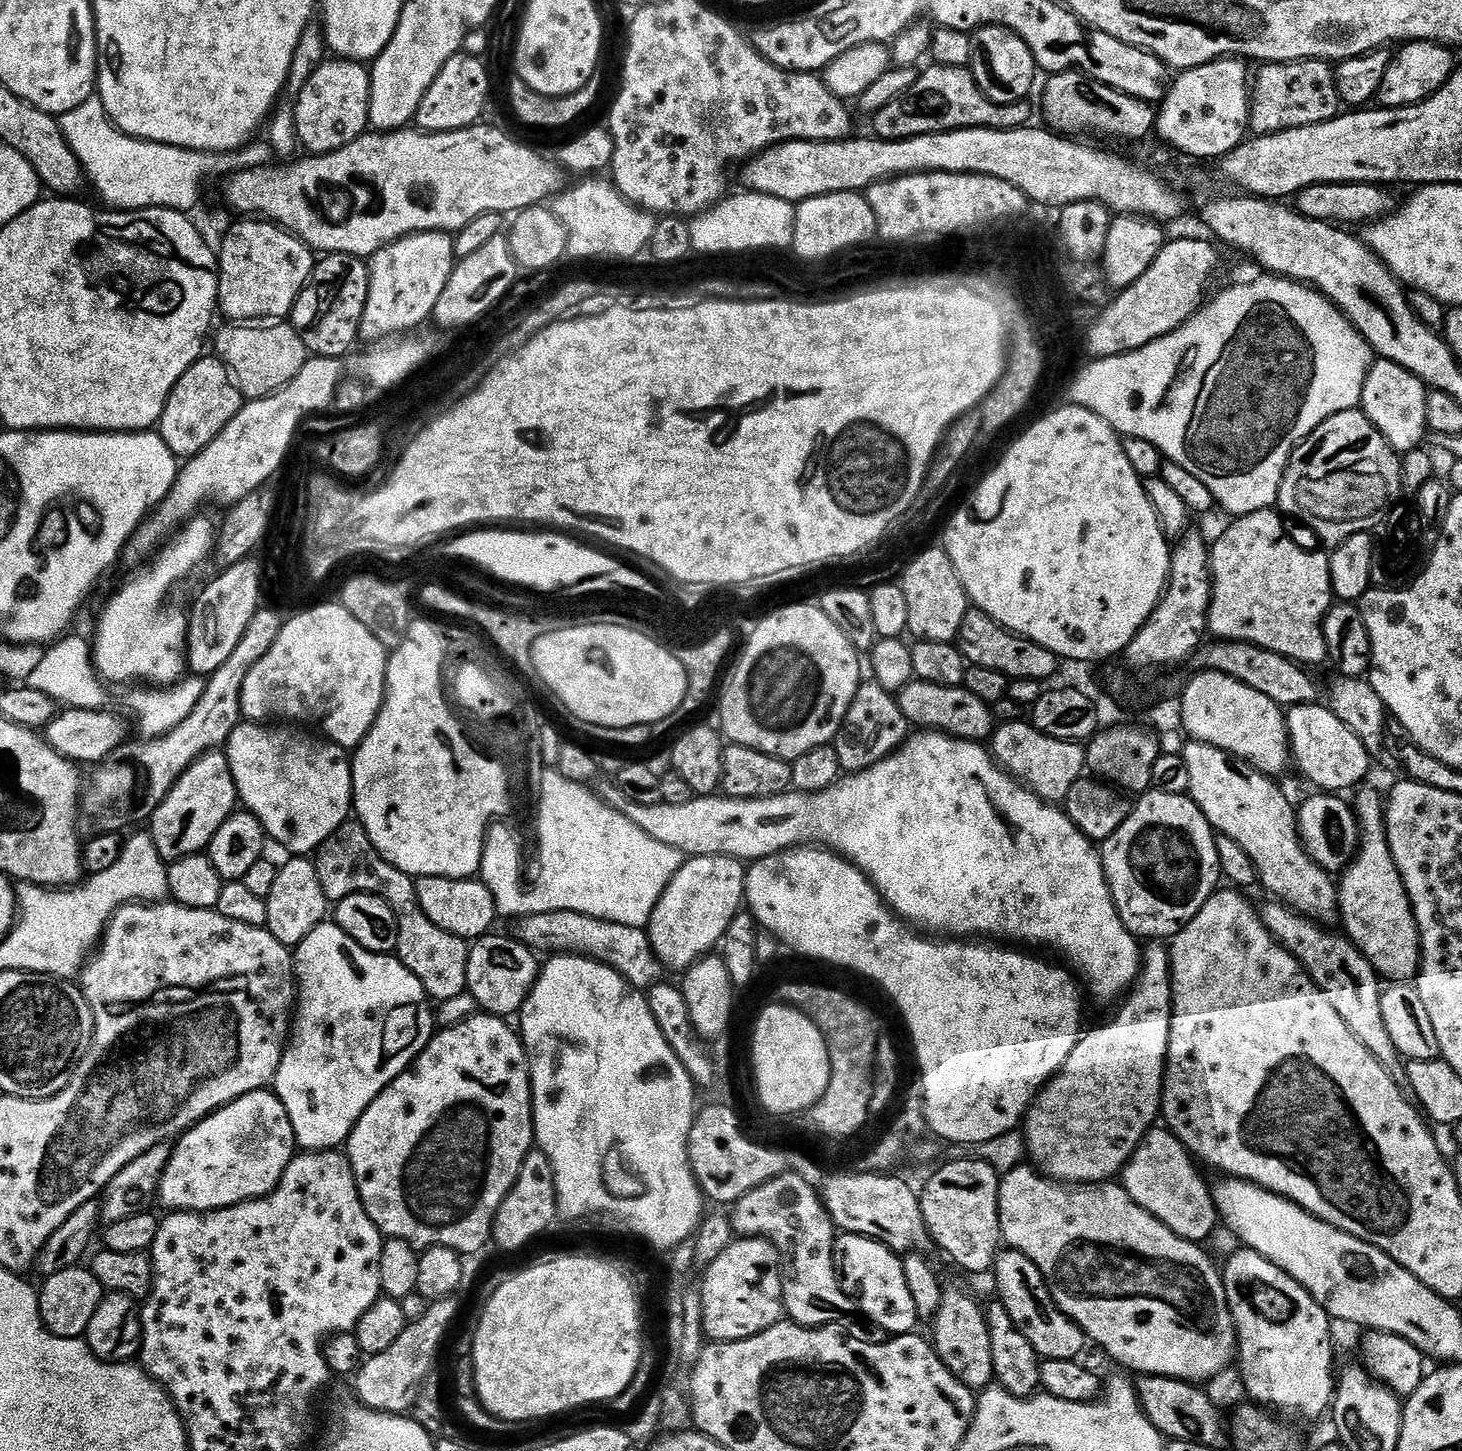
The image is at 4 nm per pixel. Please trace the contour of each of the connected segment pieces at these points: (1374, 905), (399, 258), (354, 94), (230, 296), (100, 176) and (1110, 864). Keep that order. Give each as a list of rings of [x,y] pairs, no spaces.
[[[1361,787],[1355,793],[1354,811],[1361,831],[1360,846],[1352,857],[1352,863],[1344,869],[1338,880],[1338,916],[1341,921],[1344,919],[1343,931],[1347,939],[1360,949],[1361,954],[1372,963],[1372,967],[1385,981],[1412,982],[1420,971],[1420,928],[1416,924],[1416,915],[1412,913],[1406,886],[1398,874],[1398,866],[1390,854],[1385,801],[1374,789],[1368,787]]]
[[[418,232],[376,251],[368,264],[370,290],[359,339],[379,342],[419,329],[416,327],[432,316],[456,261],[453,237],[446,232]]]
[[[325,59],[314,70],[294,103],[296,139],[305,153],[325,156],[342,150],[342,146],[354,142],[369,131],[368,108],[372,104],[372,77],[369,69],[354,60]]]
[[[244,218],[241,224],[233,223],[227,230],[222,250],[218,255],[220,295],[218,308],[232,322],[280,322],[291,317],[292,307],[300,292],[308,284],[314,267],[314,252],[291,232],[263,218]]]
[[[99,95],[59,117],[60,129],[83,166],[85,177],[97,194],[115,211],[137,212],[166,208],[190,213],[200,203],[202,184],[212,178],[227,178],[250,169],[271,167],[277,154],[267,140],[249,141],[234,151],[192,151],[189,148],[150,143],[128,136],[112,124]]]
[[[1149,790],[1139,797],[1137,804],[1131,805],[1128,817],[1122,822],[1122,826],[1118,826],[1118,830],[1114,830],[1114,834],[1110,834],[1110,838],[1103,841],[1102,847],[1099,849],[1100,861],[1104,867],[1104,877],[1110,886],[1110,894],[1116,903],[1116,909],[1120,911],[1120,917],[1126,927],[1137,938],[1149,936],[1147,939],[1152,942],[1164,942],[1169,938],[1179,934],[1198,914],[1198,910],[1202,910],[1202,906],[1206,906],[1206,902],[1217,891],[1218,885],[1221,883],[1222,873],[1220,871],[1220,863],[1218,862],[1218,850],[1216,849],[1217,833],[1212,827],[1212,823],[1206,818],[1206,814],[1202,814],[1202,810],[1194,803],[1191,796],[1187,794],[1180,795],[1178,793],[1164,793],[1155,790]]]

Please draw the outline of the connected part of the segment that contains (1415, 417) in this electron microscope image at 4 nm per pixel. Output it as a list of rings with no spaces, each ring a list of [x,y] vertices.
[[[1377,359],[1369,367],[1368,377],[1360,395],[1362,411],[1368,415],[1370,422],[1383,434],[1386,442],[1398,454],[1408,452],[1411,448],[1421,447],[1420,440],[1429,431],[1426,422],[1426,398],[1429,389],[1410,370],[1398,366],[1389,360]]]

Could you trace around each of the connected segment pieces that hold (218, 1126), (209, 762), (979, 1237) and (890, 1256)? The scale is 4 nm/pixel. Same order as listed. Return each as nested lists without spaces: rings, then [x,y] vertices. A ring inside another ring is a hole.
[[[275,1091],[251,1092],[205,1116],[175,1141],[172,1157],[160,1179],[158,1200],[172,1212],[201,1214],[217,1212],[220,1208],[232,1208],[247,1200],[257,1200],[275,1190],[286,1166],[297,1152],[296,1135],[286,1114],[286,1106],[282,1106]]]
[[[217,750],[200,756],[185,770],[150,818],[150,835],[158,854],[164,861],[171,862],[203,853],[212,843],[214,834],[218,834],[222,822],[226,822],[237,808],[236,783],[227,755]]]
[[[957,1158],[953,1164],[944,1164],[928,1180],[924,1192],[919,1193],[924,1225],[928,1227],[931,1243],[936,1244],[968,1272],[993,1271],[996,1257],[1002,1251],[998,1194],[1000,1176],[981,1160]]]
[[[841,1235],[836,1241],[836,1270],[845,1294],[851,1296],[872,1321],[882,1326],[882,1330],[893,1337],[917,1331],[914,1294],[910,1294],[910,1286],[906,1286],[903,1259],[892,1249],[868,1236]]]

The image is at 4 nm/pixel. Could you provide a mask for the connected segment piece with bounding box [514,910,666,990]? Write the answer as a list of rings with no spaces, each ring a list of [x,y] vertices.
[[[570,910],[522,916],[515,924],[515,939],[533,952],[589,956],[592,960],[601,960],[602,963],[616,969],[634,988],[641,990],[653,988],[654,985],[661,983],[663,976],[660,975],[666,972],[665,965],[644,928],[622,926],[618,922],[599,920]]]

